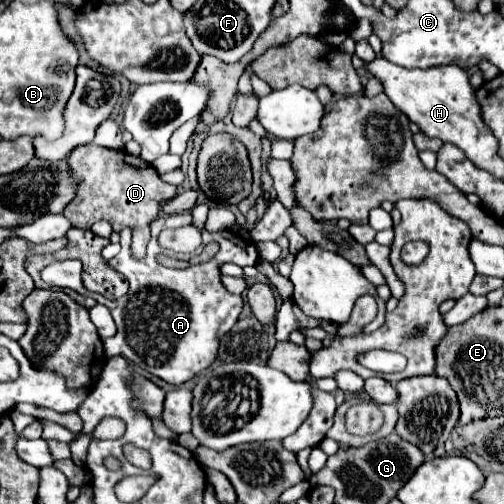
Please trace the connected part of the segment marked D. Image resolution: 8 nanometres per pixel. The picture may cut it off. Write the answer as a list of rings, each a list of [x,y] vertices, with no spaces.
[[[79,145],[75,147],[67,157],[65,157],[67,165],[69,165],[69,171],[73,173],[75,179],[81,179],[77,183],[77,193],[73,197],[73,201],[67,203],[67,207],[63,209],[63,215],[71,221],[73,227],[81,227],[81,229],[91,229],[91,225],[95,221],[109,221],[111,227],[115,231],[121,231],[125,227],[133,229],[133,231],[149,231],[149,225],[151,225],[151,219],[157,217],[161,205],[165,201],[169,201],[171,197],[177,195],[177,187],[175,185],[169,185],[165,183],[159,173],[153,169],[151,163],[143,161],[141,157],[133,157],[125,151],[119,151],[119,149],[107,149],[107,147],[99,147],[99,145]]]

